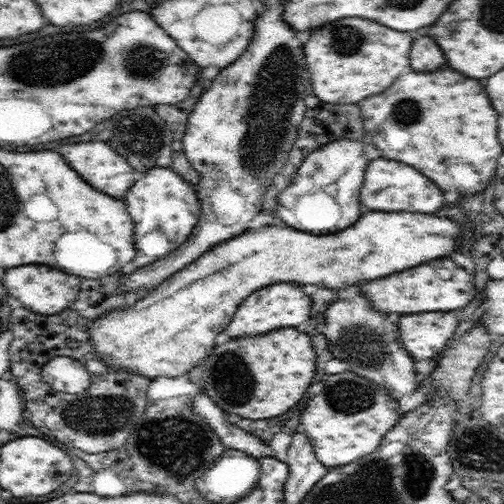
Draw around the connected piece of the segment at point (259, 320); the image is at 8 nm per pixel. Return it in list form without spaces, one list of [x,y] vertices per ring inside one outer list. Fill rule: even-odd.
[[[279,282],[255,290],[240,304],[235,312],[236,316],[223,330],[231,339],[236,337],[250,337],[263,335],[281,329],[282,327],[296,327],[304,324],[311,317],[311,298],[304,293],[303,285],[295,282]]]

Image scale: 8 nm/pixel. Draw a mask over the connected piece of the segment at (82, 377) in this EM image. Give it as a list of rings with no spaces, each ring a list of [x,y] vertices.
[[[55,356],[41,370],[44,382],[54,390],[70,394],[80,394],[91,386],[86,367],[70,356]]]

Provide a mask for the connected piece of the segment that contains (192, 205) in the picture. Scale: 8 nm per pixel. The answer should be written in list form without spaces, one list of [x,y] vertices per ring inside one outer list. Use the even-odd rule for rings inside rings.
[[[152,168],[152,170],[148,170],[144,174],[144,178],[139,176],[136,182],[128,189],[124,201],[135,226],[136,252],[133,261],[138,268],[156,262],[159,258],[186,242],[190,234],[192,234],[201,213],[201,204],[196,189],[186,182],[180,174],[174,174],[174,170],[168,170],[168,168]]]

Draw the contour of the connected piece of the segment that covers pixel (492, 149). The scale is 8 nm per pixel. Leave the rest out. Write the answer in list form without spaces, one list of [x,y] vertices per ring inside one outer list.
[[[452,68],[412,72],[400,76],[388,92],[374,94],[358,104],[366,135],[382,152],[382,157],[420,170],[444,192],[456,190],[460,196],[476,194],[484,190],[494,176],[496,162],[502,154],[496,126],[498,116],[478,80],[466,78]]]

